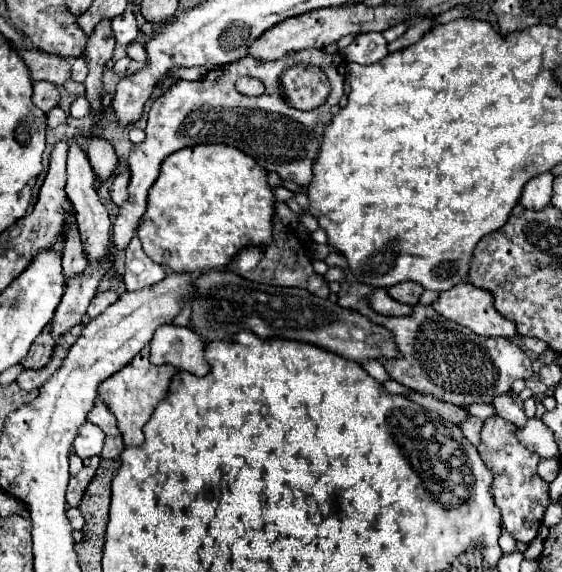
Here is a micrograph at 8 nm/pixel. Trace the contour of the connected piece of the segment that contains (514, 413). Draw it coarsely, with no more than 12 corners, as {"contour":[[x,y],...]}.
{"contour":[[513,392],[495,396],[495,414],[523,426],[521,398]]}

